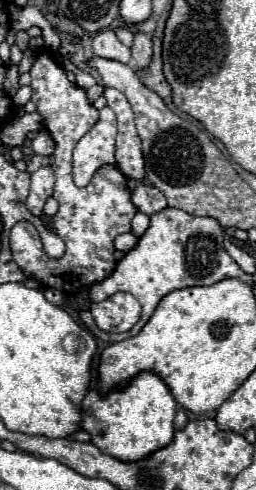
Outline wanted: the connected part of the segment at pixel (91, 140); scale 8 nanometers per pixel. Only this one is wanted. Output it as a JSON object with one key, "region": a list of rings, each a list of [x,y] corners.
{"region":[[[106,106],[100,110],[100,120],[74,148],[72,176],[76,186],[86,186],[98,168],[116,164],[114,140],[116,140],[116,114]]]}

